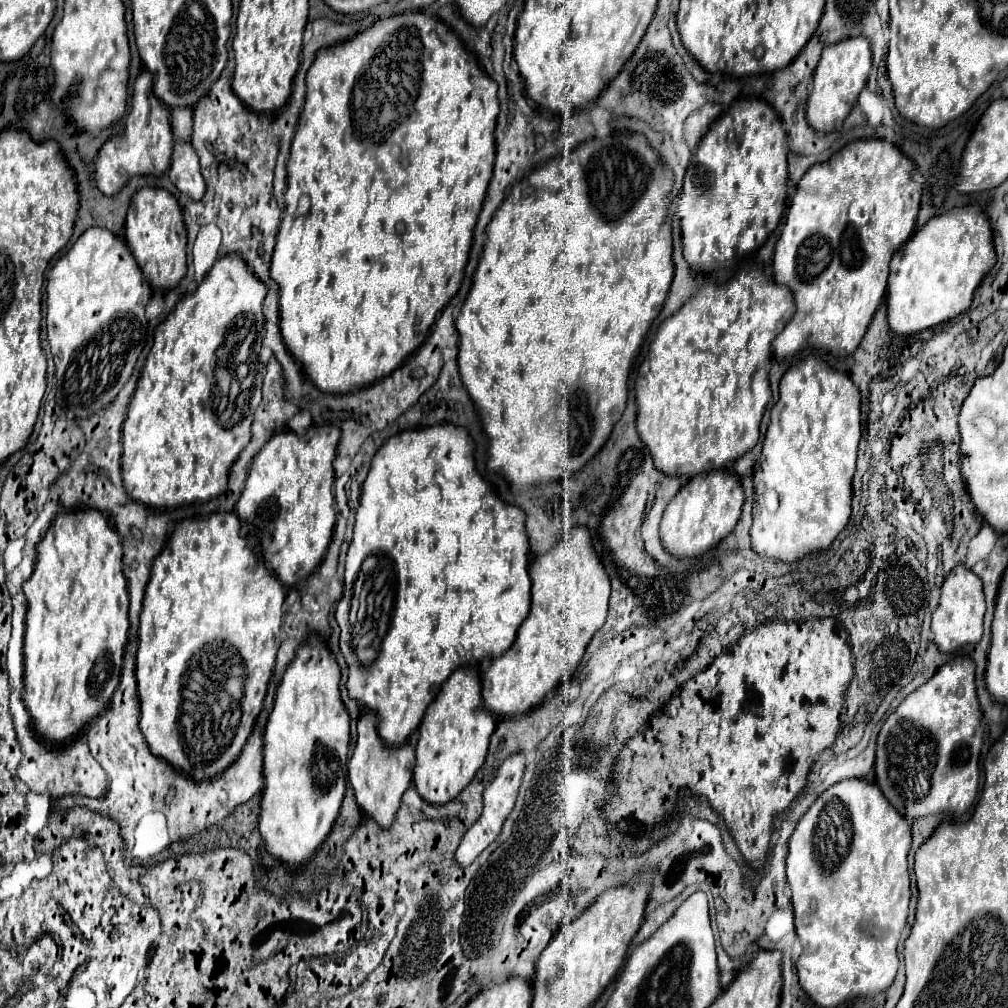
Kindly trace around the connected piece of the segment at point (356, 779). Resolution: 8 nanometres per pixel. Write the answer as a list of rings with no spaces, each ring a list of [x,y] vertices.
[[[366,711],[358,721],[358,743],[354,755],[348,763],[348,783],[354,789],[356,801],[366,815],[370,815],[380,827],[390,827],[394,815],[400,807],[402,793],[412,783],[412,769],[414,769],[414,747],[410,743],[402,743],[402,747],[390,747],[378,737],[378,717]]]

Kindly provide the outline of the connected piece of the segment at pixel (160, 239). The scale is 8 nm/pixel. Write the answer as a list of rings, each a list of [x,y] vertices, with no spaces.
[[[142,187],[134,193],[126,217],[126,243],[156,289],[172,289],[186,275],[186,225],[182,209],[172,193],[158,187]]]

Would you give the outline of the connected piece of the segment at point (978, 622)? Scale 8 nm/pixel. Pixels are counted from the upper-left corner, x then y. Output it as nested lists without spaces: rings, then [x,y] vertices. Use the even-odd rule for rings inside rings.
[[[956,565],[942,583],[940,603],[932,613],[932,635],[940,653],[952,653],[962,645],[974,645],[982,639],[982,619],[984,619],[984,593],[982,581],[964,565]]]

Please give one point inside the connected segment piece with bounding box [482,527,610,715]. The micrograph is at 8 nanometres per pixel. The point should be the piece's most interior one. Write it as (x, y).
(570, 589)

